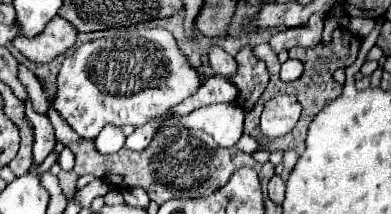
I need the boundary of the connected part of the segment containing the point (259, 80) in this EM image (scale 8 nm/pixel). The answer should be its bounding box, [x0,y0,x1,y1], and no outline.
[229,48,269,112]

